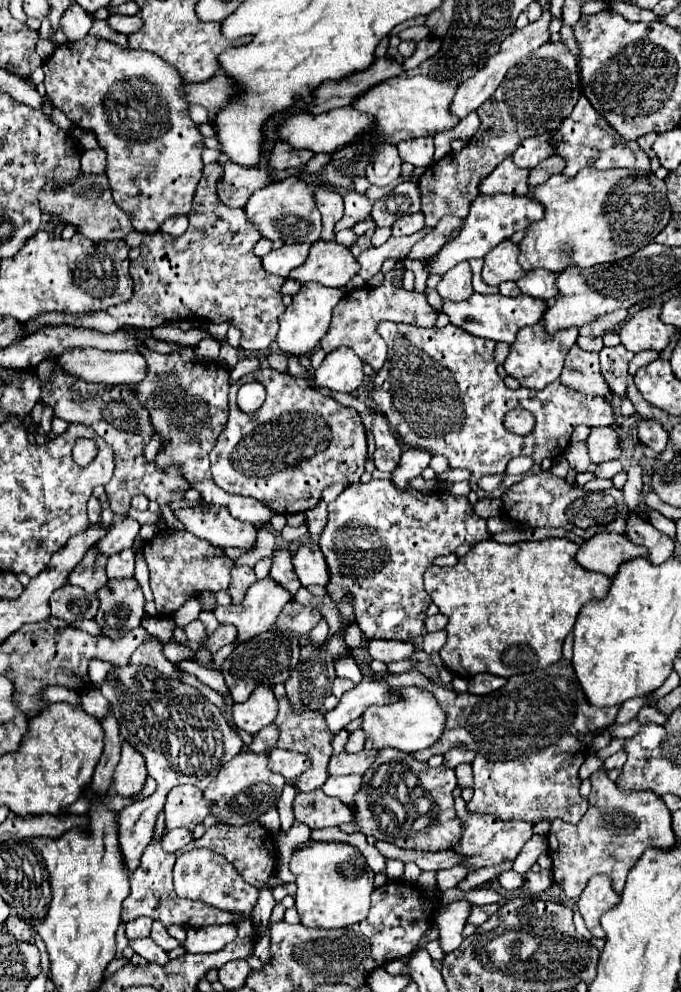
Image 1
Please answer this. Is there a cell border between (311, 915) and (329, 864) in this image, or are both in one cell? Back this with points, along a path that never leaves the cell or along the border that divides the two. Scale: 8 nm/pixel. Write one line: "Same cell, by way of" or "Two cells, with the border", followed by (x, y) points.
Same cell, by way of (315, 909), (326, 907)

